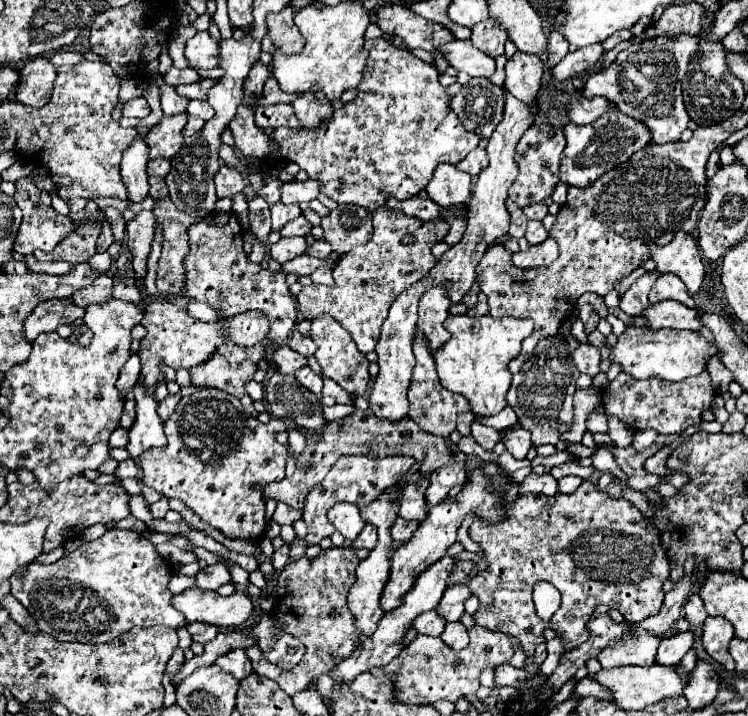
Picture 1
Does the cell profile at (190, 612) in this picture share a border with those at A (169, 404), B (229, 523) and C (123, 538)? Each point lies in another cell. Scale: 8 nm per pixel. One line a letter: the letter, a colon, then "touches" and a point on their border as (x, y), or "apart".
A: apart
B: apart
C: touches (182, 614)

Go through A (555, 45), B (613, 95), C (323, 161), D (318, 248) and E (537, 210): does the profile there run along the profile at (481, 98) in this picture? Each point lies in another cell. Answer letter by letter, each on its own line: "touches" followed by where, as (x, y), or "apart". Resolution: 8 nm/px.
A: apart
B: apart
C: touches (461, 121)
D: apart
E: apart

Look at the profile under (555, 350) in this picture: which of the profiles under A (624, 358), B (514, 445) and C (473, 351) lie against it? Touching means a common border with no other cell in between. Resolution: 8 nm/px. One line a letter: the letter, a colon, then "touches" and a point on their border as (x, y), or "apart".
A: apart
B: touches (530, 434)
C: touches (508, 389)

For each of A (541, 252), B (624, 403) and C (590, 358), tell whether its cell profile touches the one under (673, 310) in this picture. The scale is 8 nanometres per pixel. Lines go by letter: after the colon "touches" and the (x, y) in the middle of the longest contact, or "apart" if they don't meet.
A: apart
B: apart
C: apart

